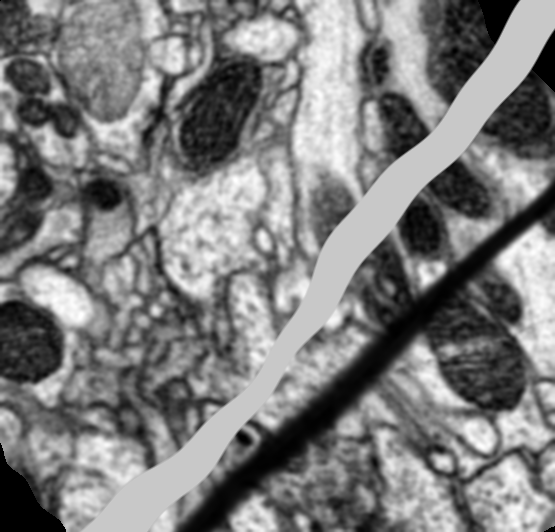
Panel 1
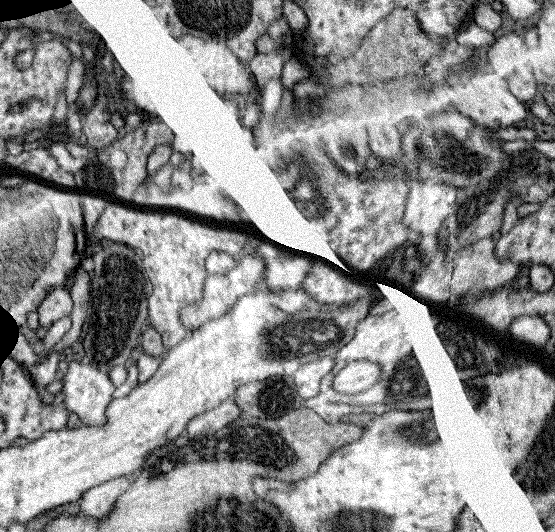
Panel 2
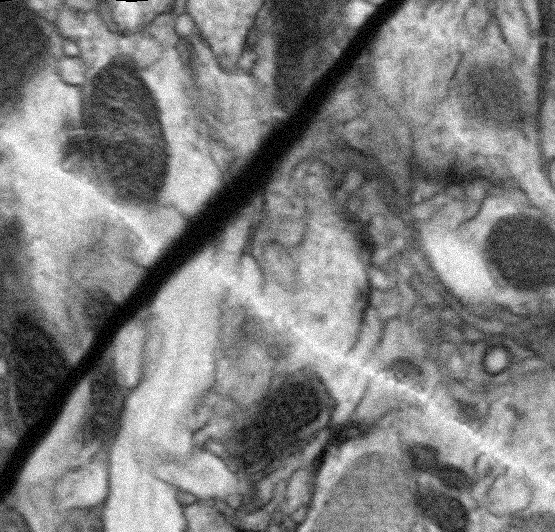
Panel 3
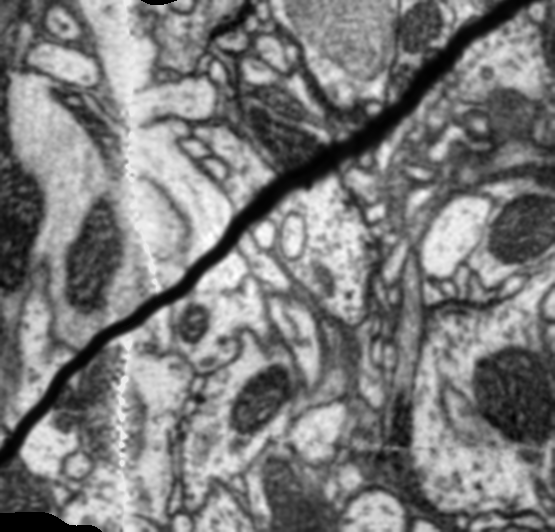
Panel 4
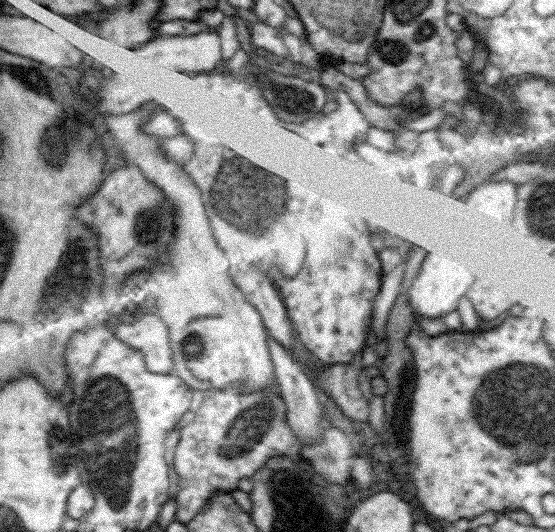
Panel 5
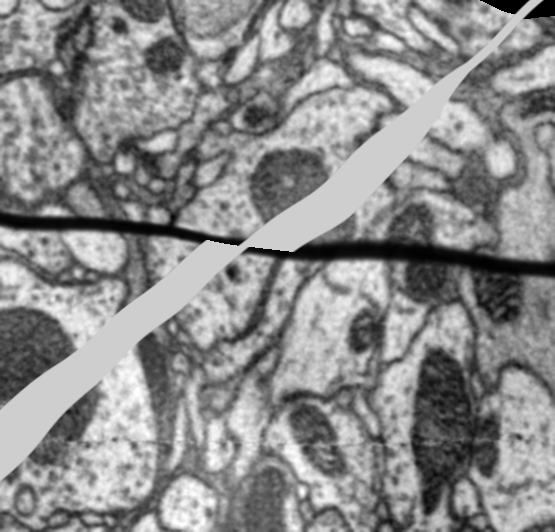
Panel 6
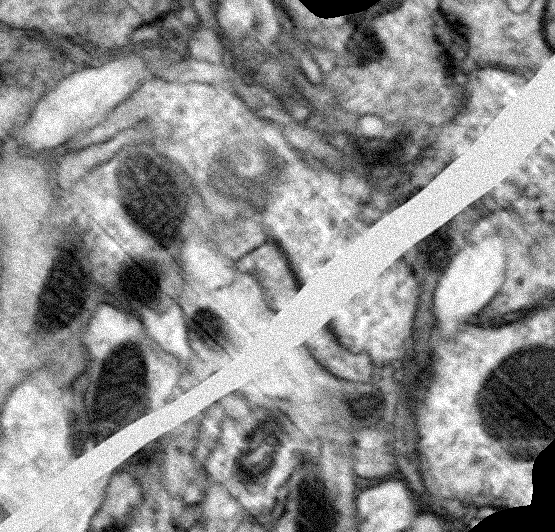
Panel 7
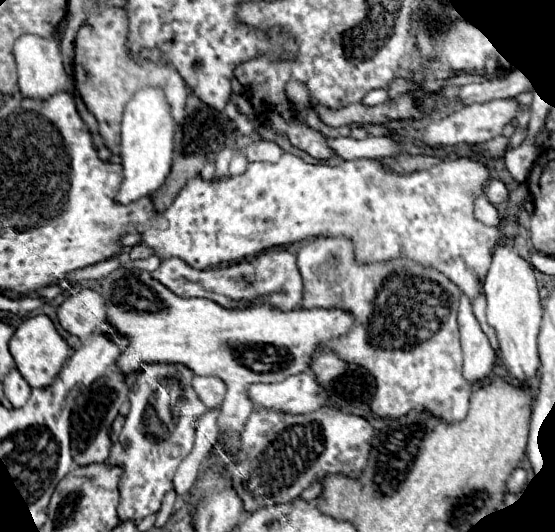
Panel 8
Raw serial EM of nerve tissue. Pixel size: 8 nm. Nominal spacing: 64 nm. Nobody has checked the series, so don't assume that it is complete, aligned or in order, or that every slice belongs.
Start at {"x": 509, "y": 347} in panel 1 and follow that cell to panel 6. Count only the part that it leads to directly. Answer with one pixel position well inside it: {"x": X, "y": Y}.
{"x": 427, "y": 410}

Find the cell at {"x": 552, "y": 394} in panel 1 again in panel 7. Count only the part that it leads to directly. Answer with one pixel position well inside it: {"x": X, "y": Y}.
{"x": 123, "y": 496}

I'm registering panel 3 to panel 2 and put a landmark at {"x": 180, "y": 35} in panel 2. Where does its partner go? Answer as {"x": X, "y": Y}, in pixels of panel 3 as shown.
{"x": 502, "y": 295}

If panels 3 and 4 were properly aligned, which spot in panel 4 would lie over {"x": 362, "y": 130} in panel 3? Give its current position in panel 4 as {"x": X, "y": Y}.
{"x": 395, "y": 358}

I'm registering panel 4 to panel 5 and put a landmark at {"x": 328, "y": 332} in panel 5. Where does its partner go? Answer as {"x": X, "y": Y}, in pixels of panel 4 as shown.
{"x": 341, "y": 297}

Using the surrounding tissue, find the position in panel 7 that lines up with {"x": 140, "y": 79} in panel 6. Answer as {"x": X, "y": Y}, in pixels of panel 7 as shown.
{"x": 394, "y": 70}

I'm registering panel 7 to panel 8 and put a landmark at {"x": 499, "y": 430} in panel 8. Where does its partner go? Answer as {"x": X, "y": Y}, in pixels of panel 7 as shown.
{"x": 6, "y": 210}

